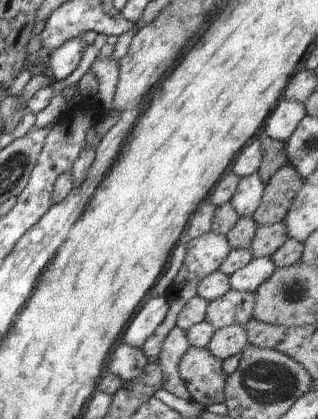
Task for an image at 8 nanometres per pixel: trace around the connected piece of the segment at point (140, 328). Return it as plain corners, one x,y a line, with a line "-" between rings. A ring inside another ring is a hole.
165,296
151,298
145,302
145,306
135,314
135,318
129,322
123,339
124,345
141,349
144,342
155,332
155,329
166,317
169,305

